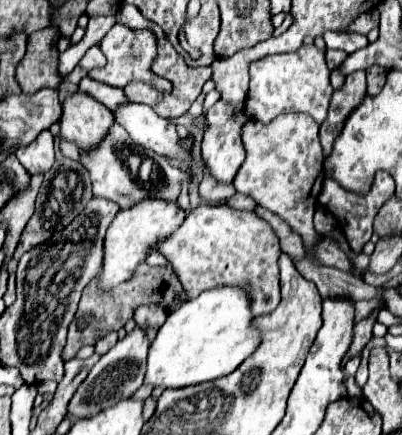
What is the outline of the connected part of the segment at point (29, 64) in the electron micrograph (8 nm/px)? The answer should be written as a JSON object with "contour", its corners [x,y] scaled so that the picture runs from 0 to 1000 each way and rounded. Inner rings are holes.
{"contour":[[[139,55],[70,83],[70,115],[40,156],[40,184],[60,216],[90,216],[104,202],[144,202],[154,193],[159,179],[144,166],[144,83]]]}

